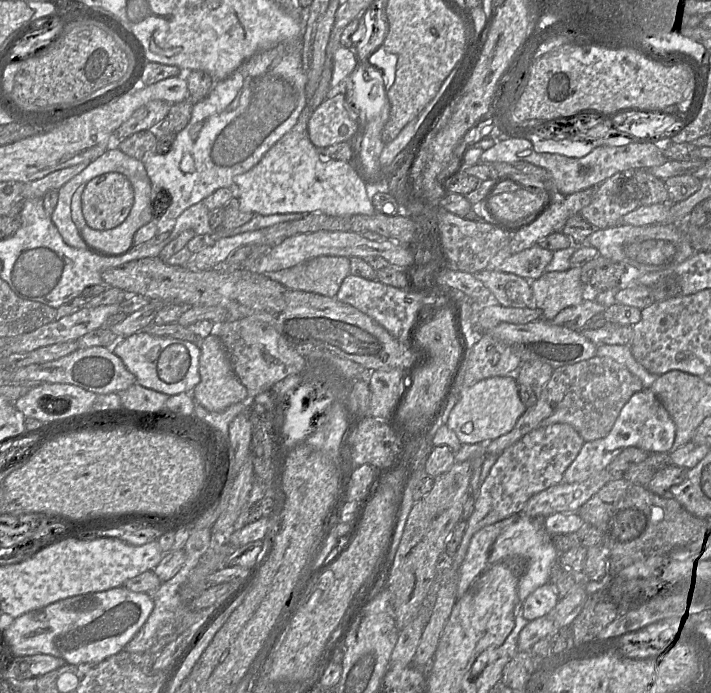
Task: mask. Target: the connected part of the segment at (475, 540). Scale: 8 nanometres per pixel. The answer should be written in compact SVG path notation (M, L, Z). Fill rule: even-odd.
M509 517L485 526L474 534L458 572L457 599L462 597L471 584L486 570L491 546L514 520L515 517Z

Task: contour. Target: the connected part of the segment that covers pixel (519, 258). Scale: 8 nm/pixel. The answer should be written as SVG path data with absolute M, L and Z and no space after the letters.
M533 245L507 257L498 270L516 274L527 280L535 280L545 272L545 267L552 257L553 251Z

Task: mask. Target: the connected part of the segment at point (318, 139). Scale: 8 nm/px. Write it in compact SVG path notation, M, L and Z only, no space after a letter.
M340 92L326 98L312 113L308 121L308 137L316 148L350 141L359 128L346 108L346 96Z

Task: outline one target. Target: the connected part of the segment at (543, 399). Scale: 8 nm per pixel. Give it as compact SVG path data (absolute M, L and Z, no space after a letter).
M595 356L588 360L554 369L536 404L526 409L511 431L488 442L485 445L485 453L499 456L505 449L515 444L532 430L555 423L569 424L585 442L604 438L611 431L623 406L633 394L642 389L644 387L637 376L632 374L624 365L607 357Z

